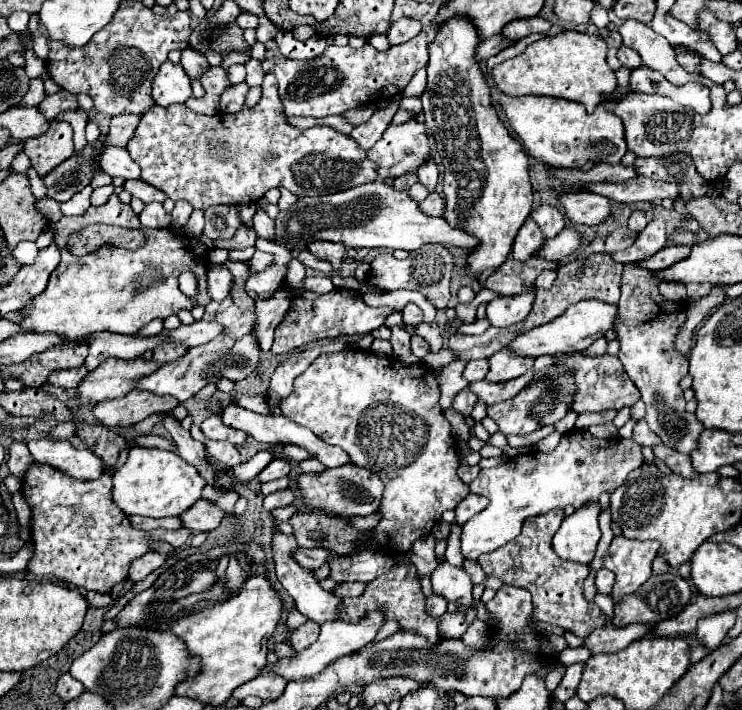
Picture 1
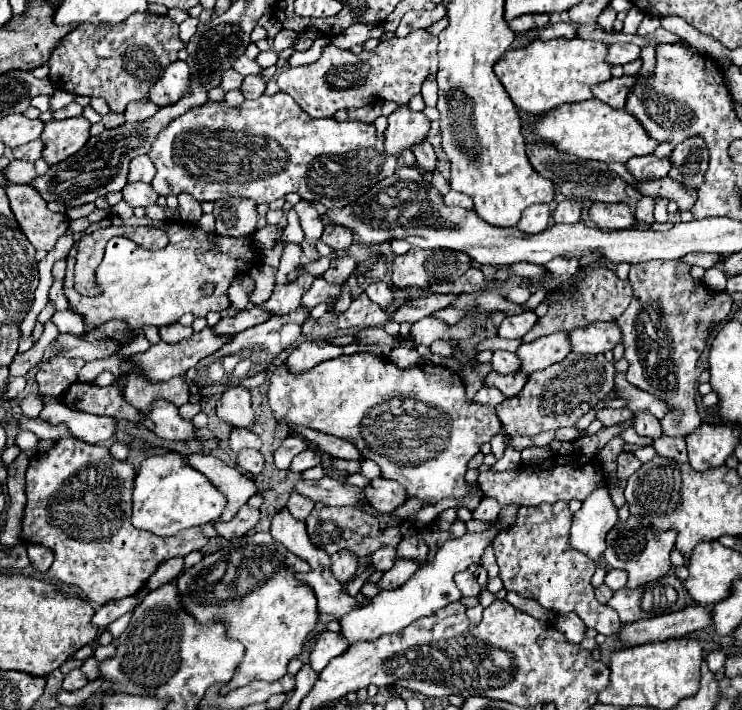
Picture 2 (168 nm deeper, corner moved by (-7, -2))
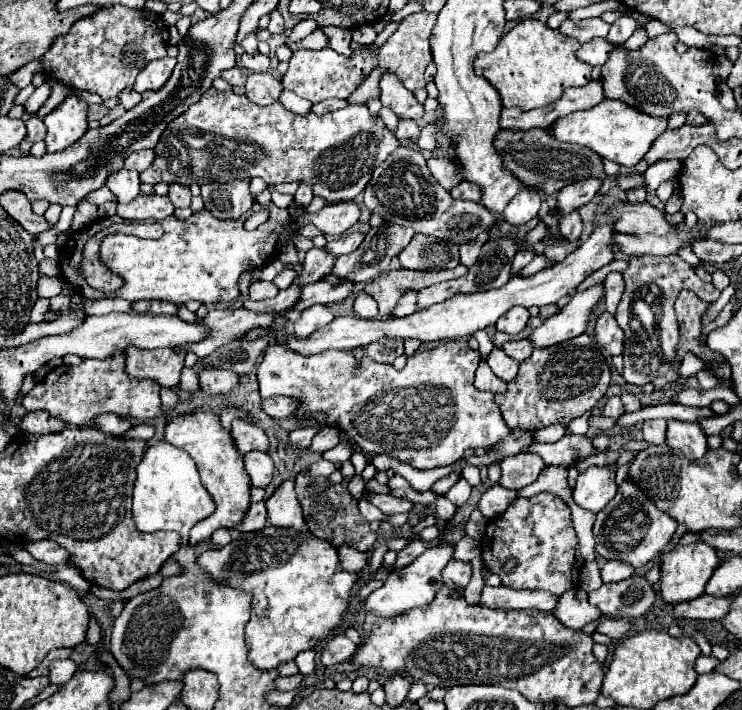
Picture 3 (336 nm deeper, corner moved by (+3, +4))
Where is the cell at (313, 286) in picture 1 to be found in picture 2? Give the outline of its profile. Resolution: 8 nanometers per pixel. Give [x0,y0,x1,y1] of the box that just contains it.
[326,254,356,282]

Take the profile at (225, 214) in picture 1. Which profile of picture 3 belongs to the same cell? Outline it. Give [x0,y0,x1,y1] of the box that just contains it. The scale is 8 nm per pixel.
[202,180,254,220]

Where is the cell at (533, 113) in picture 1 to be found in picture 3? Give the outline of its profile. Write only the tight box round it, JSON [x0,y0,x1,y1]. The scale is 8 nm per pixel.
[552,100,666,166]

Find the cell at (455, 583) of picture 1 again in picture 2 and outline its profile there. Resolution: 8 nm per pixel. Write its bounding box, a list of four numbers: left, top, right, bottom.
[454,570,482,596]

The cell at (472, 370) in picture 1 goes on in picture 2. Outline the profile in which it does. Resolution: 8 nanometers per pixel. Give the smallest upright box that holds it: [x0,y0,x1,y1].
[492,350,522,374]

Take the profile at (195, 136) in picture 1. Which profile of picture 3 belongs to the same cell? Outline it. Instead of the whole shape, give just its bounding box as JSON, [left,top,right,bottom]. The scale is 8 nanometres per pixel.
[140,88,400,204]

